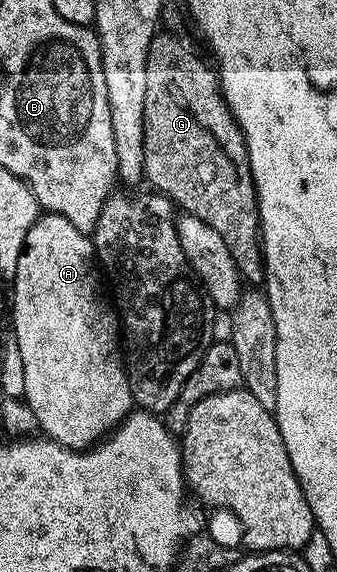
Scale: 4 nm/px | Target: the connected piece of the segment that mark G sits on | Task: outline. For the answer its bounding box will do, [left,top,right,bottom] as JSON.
[143,33,263,283]

